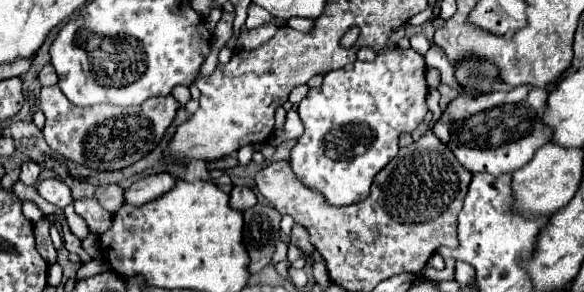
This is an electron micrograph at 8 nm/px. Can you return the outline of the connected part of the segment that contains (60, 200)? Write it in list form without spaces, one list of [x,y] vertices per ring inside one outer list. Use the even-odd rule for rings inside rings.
[[[44,180],[44,182],[40,182],[38,184],[38,194],[42,198],[46,198],[50,204],[58,206],[58,208],[64,208],[66,204],[72,202],[70,188],[60,180]]]

